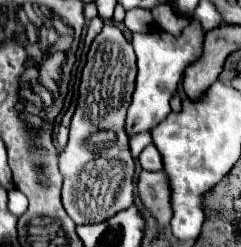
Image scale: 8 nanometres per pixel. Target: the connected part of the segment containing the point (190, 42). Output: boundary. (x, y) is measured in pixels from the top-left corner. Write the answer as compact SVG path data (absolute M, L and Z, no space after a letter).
M192 21L178 39L172 37L170 33L164 33L154 27L150 33L134 33L132 45L134 45L136 59L138 59L138 75L136 75L136 91L132 95L132 103L130 103L128 115L126 115L126 135L130 139L132 159L136 159L140 155L142 147L152 143L148 131L154 129L170 113L170 97L178 87L184 67L188 63L192 63L192 59L196 59L196 55L200 55L202 27L196 21Z

